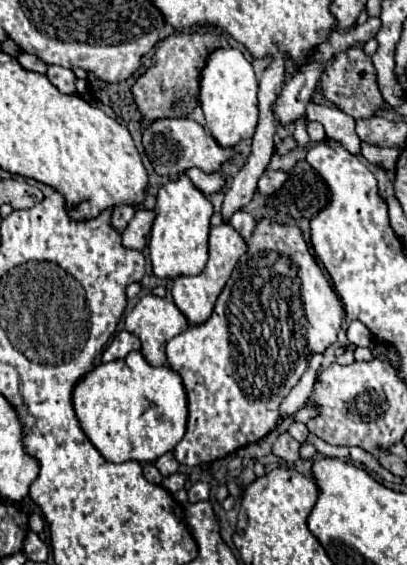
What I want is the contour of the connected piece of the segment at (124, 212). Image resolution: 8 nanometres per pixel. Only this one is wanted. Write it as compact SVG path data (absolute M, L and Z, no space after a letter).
M116 205L114 207L114 213L112 213L112 225L118 229L118 231L124 231L128 221L134 217L134 207L132 205Z

